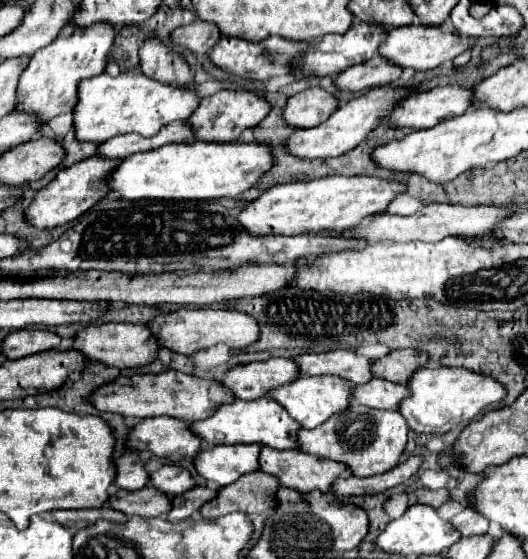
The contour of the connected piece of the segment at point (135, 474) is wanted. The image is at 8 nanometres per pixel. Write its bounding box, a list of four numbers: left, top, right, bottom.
[115,451,149,491]

